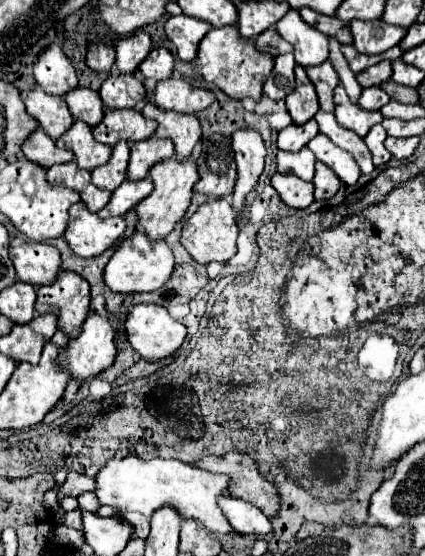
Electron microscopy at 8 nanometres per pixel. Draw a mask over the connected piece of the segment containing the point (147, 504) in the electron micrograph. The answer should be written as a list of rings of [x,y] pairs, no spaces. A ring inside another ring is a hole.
[[[135,456],[123,460],[109,460],[107,466],[97,474],[95,494],[99,496],[101,504],[109,504],[119,510],[151,516],[157,508],[171,506],[181,518],[193,518],[213,534],[223,536],[235,532],[217,504],[219,496],[229,494],[229,476],[211,474],[181,460],[141,460]]]

